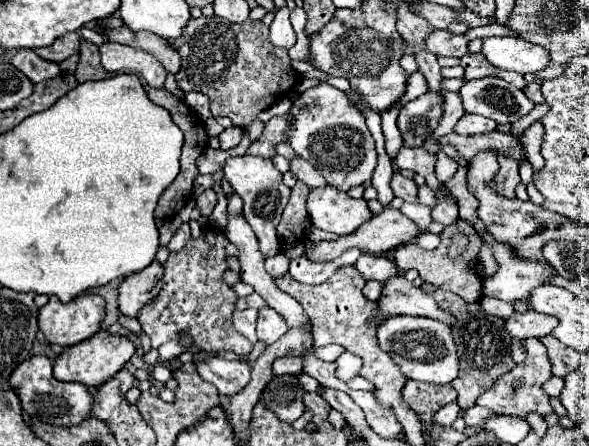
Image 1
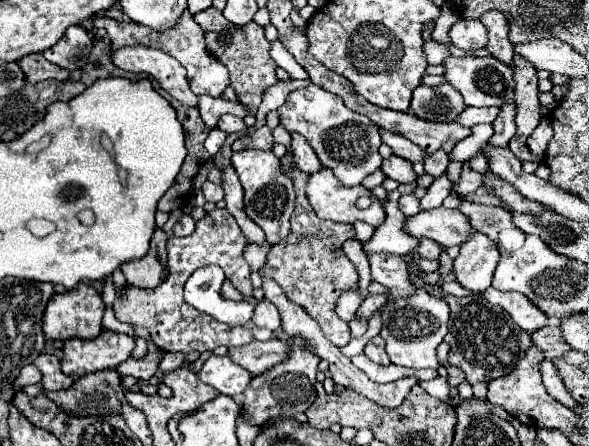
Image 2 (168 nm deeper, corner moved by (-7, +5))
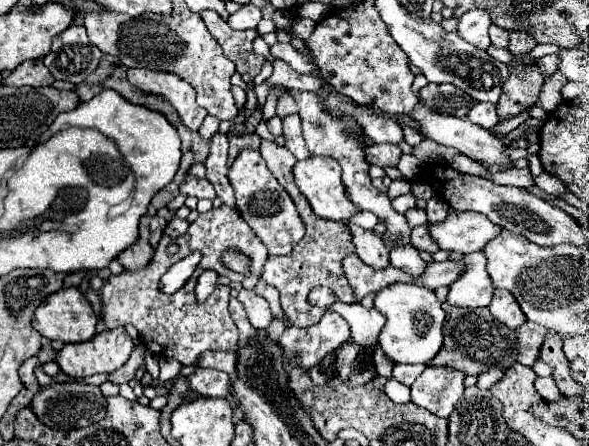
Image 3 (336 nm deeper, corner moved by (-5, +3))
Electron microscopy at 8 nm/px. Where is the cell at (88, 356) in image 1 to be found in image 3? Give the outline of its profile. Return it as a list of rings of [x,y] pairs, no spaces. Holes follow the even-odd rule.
[[[117,327],[111,331],[101,331],[85,343],[65,345],[57,355],[57,363],[61,371],[73,379],[113,373],[127,363],[133,347],[135,345],[125,327]]]

